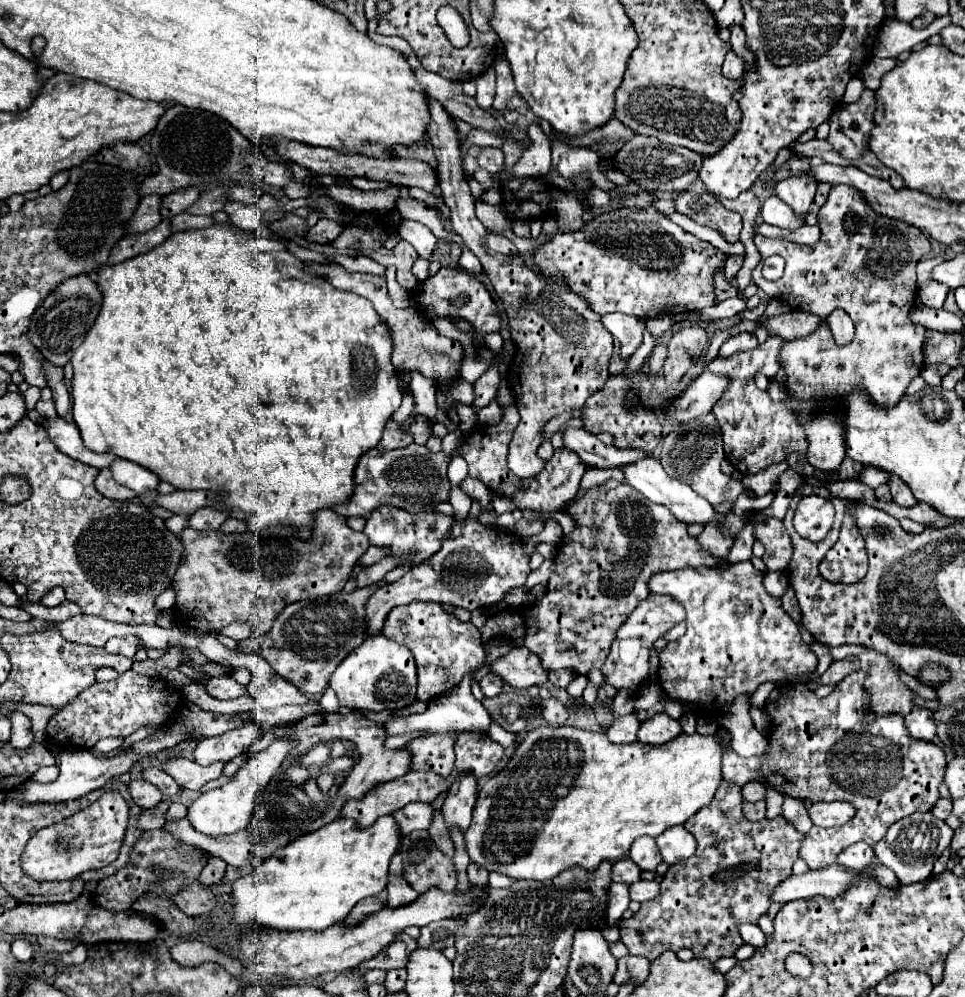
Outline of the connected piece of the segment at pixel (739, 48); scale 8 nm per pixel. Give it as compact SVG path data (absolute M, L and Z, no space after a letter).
M732 25L728 27L730 29L730 45L732 45L732 51L740 57L746 59L746 65L752 65L752 53L746 51L746 39L744 39L744 29L740 25Z

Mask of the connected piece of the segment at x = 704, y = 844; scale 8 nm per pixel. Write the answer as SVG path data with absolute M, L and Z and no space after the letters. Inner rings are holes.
M722 781L710 805L702 807L694 817L690 817L690 821L686 821L686 829L698 841L696 853L686 861L670 865L662 875L660 895L652 901L642 903L640 911L634 917L620 921L620 941L632 955L642 955L652 961L666 949L680 951L682 947L688 947L696 957L708 961L732 957L734 951L744 945L736 923L758 923L758 919L768 913L768 907L774 903L770 901L770 889L776 889L776 885L790 877L792 865L800 857L798 849L806 837L784 815L756 823L748 821L742 813L740 787L728 781Z

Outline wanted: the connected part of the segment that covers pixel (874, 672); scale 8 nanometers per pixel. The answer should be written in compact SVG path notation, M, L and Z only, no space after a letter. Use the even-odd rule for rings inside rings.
M842 645L842 647L832 647L830 655L834 659L842 659L842 655L858 655L860 657L862 671L866 675L864 689L866 689L866 693L870 693L870 709L874 713L878 713L878 715L886 715L886 713L908 715L910 709L914 709L914 691L900 679L900 667L894 665L894 661L890 661L890 657L886 657L884 653L878 653L878 651L866 649L866 647Z

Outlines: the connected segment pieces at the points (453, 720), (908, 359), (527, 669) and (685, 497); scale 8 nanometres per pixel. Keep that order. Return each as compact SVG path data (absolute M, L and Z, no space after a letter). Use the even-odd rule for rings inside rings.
M466 675L458 687L454 687L450 693L444 693L442 697L436 697L428 703L428 709L422 715L408 715L402 719L392 719L386 723L388 735L400 735L400 733L412 733L412 731L426 731L426 733L438 733L438 731L466 731L474 729L474 733L488 733L488 727L492 723L490 713L484 709L484 705L474 699L470 693L470 681L474 675Z
M836 185L832 187L826 203L818 211L818 225L822 229L820 243L808 247L808 245L796 245L786 239L766 239L762 235L754 237L754 245L760 253L778 253L786 259L784 275L778 281L766 281L762 277L762 261L752 271L754 283L774 299L786 301L792 309L802 309L806 313L812 313L820 317L820 325L814 333L784 341L780 349L780 367L786 373L786 389L798 399L832 399L848 393L850 389L864 389L868 395L882 407L894 407L898 399L906 393L906 387L910 385L914 373L912 365L912 353L918 353L918 373L924 367L924 335L926 329L910 319L910 309L914 307L918 283L916 283L916 265L918 261L930 251L928 237L898 219L884 217L870 209L866 205L864 197L848 187L848 185ZM834 309L844 309L850 319L854 321L856 335L850 343L838 345L832 337L832 331L826 323L826 317Z
M510 649L506 655L494 659L488 669L514 689L544 685L548 681L548 673L542 669L540 659L528 649Z
M646 457L642 461L636 461L634 465L622 465L620 467L624 477L626 477L626 483L632 485L636 491L640 491L644 497L648 497L650 501L654 503L660 503L664 507L668 507L672 511L672 515L678 519L678 521L686 521L688 525L690 523L702 523L702 525L708 525L710 521L718 521L718 527L722 533L730 533L732 539L738 537L738 533L742 531L744 527L744 519L738 517L736 513L728 511L728 513L720 513L716 511L704 497L698 497L698 493L694 493L694 489L690 489L690 485L682 485L682 481L674 481L674 477L670 477L658 459L654 457Z

